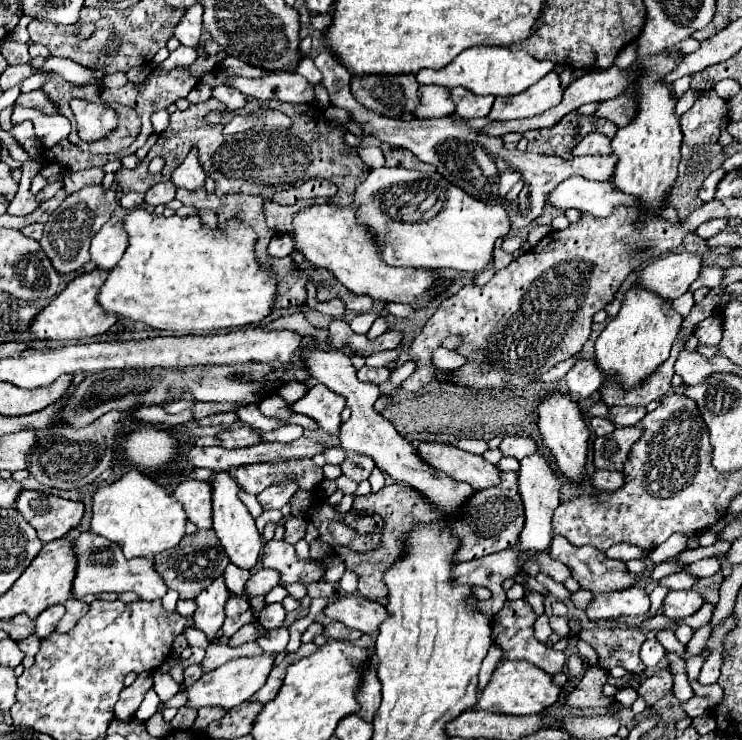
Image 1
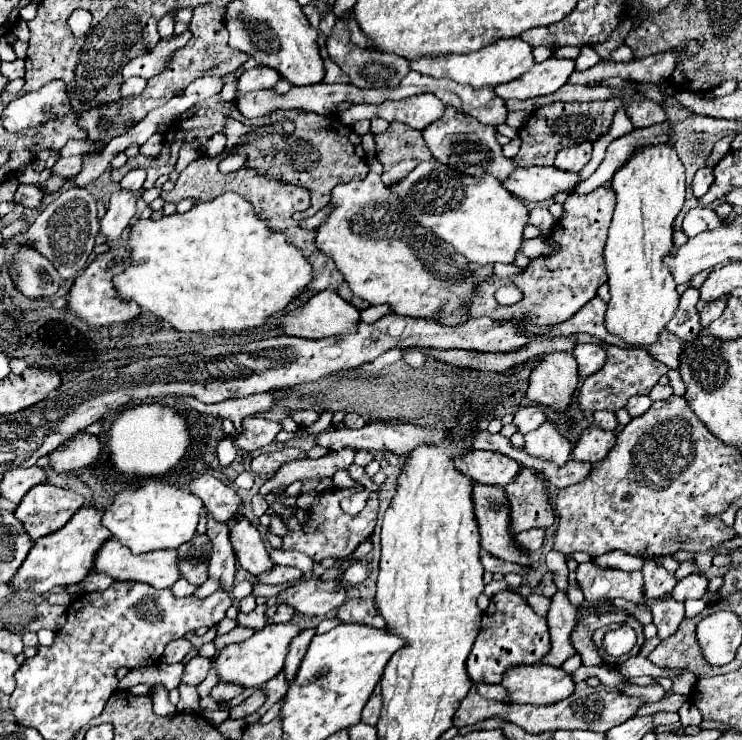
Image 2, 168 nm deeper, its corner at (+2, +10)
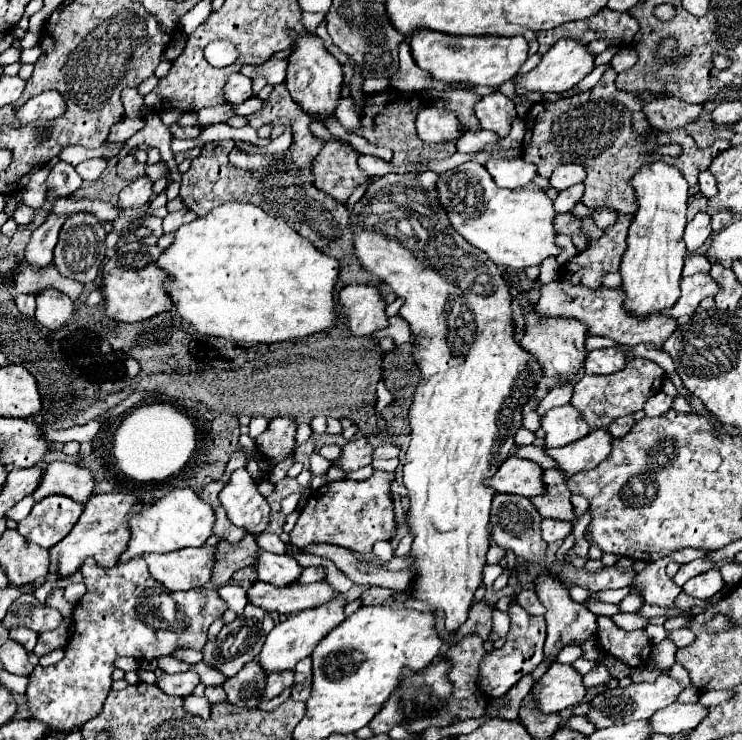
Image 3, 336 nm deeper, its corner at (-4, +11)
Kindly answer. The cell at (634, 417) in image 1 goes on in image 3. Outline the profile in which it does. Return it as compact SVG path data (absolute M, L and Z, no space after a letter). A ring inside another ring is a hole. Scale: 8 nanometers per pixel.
M658 393L654 397L650 397L644 405L644 413L650 415L650 417L660 417L662 413L668 413L672 409L672 403L674 403L674 397L666 395L666 393Z

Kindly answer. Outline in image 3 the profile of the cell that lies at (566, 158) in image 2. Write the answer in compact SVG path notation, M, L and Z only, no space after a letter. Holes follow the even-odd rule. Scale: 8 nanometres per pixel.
M568 163L568 165L560 165L554 169L552 177L550 177L550 185L556 191L564 191L576 183L582 183L586 177L586 171L582 165L578 163Z

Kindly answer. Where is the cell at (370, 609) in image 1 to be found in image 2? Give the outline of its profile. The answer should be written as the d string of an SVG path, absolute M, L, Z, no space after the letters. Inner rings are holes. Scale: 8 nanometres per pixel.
M306 578L302 584L292 584L278 594L278 604L286 602L296 612L308 616L324 616L344 604L346 590L338 580L320 582L316 578Z

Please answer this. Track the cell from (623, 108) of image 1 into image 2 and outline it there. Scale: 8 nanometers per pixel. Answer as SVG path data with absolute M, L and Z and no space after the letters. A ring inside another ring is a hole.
M630 100L626 104L626 114L632 120L634 128L652 126L652 124L666 120L666 114L660 108L660 104L652 102L652 100Z

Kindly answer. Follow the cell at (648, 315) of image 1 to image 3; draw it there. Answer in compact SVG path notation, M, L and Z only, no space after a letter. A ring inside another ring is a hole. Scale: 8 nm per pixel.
M662 161L646 165L634 175L632 187L638 197L638 213L632 219L626 253L622 255L620 275L626 291L626 309L636 317L648 317L674 305L680 297L680 277L686 257L682 233L686 227L688 183L680 170Z

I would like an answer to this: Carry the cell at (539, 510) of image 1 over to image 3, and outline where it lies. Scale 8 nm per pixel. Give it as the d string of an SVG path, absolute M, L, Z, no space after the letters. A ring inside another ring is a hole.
M570 405L554 407L542 417L542 429L546 431L544 447L560 447L578 441L590 433L584 417Z

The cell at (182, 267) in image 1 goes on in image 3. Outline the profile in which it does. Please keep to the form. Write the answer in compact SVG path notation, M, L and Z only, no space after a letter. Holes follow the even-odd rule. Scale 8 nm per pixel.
M230 201L212 209L206 217L182 225L176 233L176 241L160 255L158 267L174 277L174 281L166 283L166 289L178 315L204 335L270 345L326 333L338 319L338 313L334 313L338 261L314 249L314 245L290 229L284 219L270 217L250 203Z

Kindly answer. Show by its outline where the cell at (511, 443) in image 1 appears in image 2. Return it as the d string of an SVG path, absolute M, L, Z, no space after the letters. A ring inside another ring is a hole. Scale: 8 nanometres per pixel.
M534 406L520 408L520 410L514 414L514 426L518 428L520 434L528 434L528 432L536 430L544 420L546 420L546 418L544 418L542 410L538 410L538 408L534 408Z

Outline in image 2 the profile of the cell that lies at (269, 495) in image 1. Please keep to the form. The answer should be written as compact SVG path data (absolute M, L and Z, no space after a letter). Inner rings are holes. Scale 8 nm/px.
M344 448L340 452L328 452L326 456L318 458L318 460L292 460L286 462L284 466L280 466L280 470L276 470L274 476L270 476L264 486L260 488L260 494L266 496L274 490L284 490L286 486L290 486L296 480L308 480L308 478L326 478L326 476L334 476L334 472L338 468L348 468L354 460L354 450L352 448Z

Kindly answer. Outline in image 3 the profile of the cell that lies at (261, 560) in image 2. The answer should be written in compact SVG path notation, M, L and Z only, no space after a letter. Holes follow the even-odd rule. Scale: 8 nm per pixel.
M260 553L258 559L258 577L260 581L272 583L276 587L284 587L296 583L302 573L298 561L290 555L274 555L274 553Z

